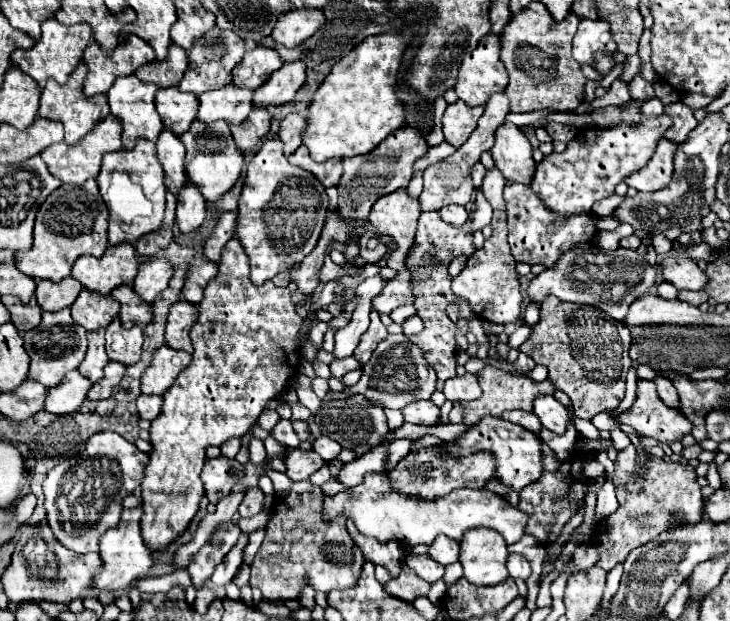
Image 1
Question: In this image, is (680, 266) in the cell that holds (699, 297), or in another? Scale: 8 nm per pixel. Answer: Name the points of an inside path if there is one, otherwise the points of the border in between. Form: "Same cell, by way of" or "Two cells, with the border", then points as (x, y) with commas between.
Two cells, with the border (678, 291), (697, 291), (703, 289)

